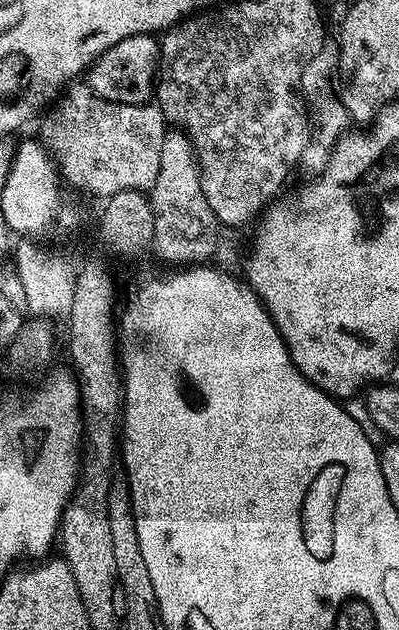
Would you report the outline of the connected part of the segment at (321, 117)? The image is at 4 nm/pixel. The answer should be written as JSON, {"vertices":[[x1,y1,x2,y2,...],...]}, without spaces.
{"vertices":[[335,40,324,41,319,54,305,64,305,72,301,72,299,93,303,95,303,106,307,110,307,146,299,161,302,169,308,170,308,175,321,174,329,164,335,145,343,137,349,126,347,109,341,104,337,93,337,71,339,69,339,43]]}

